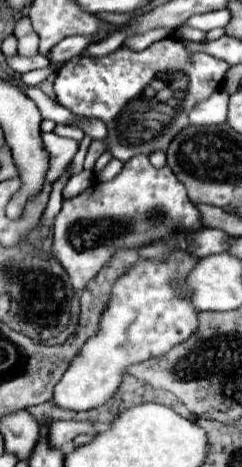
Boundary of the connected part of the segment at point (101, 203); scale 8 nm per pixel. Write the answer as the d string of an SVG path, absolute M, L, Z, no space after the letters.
M135 156L111 182L97 182L95 186L89 186L83 194L63 200L63 208L53 226L53 256L67 272L73 288L83 290L85 284L95 276L95 272L99 272L99 268L107 264L115 250L139 248L157 238L169 238L177 230L199 230L199 212L195 212L183 184L175 178L169 166L155 168L151 166L147 156Z

